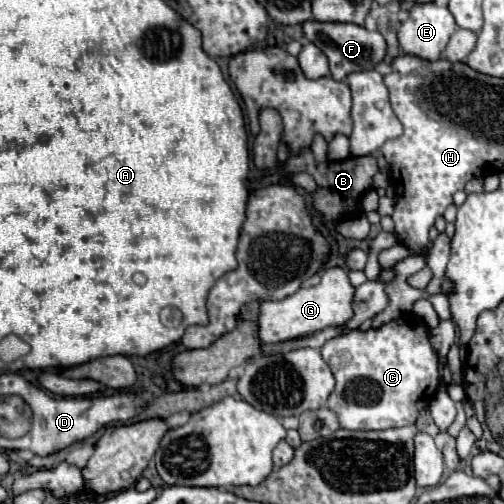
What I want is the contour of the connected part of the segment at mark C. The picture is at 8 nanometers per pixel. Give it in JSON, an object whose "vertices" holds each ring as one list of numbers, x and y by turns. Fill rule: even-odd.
{"vertices":[[404,315,394,319,378,329,368,331,350,331,348,335,340,335,330,339,322,347,322,357,332,369,336,377,336,389,328,399,328,407,338,415,342,429,390,429,390,427,404,427,416,423,416,417,422,407,426,407,440,383,438,373,438,355,430,345,426,325,416,319,414,315]]}

